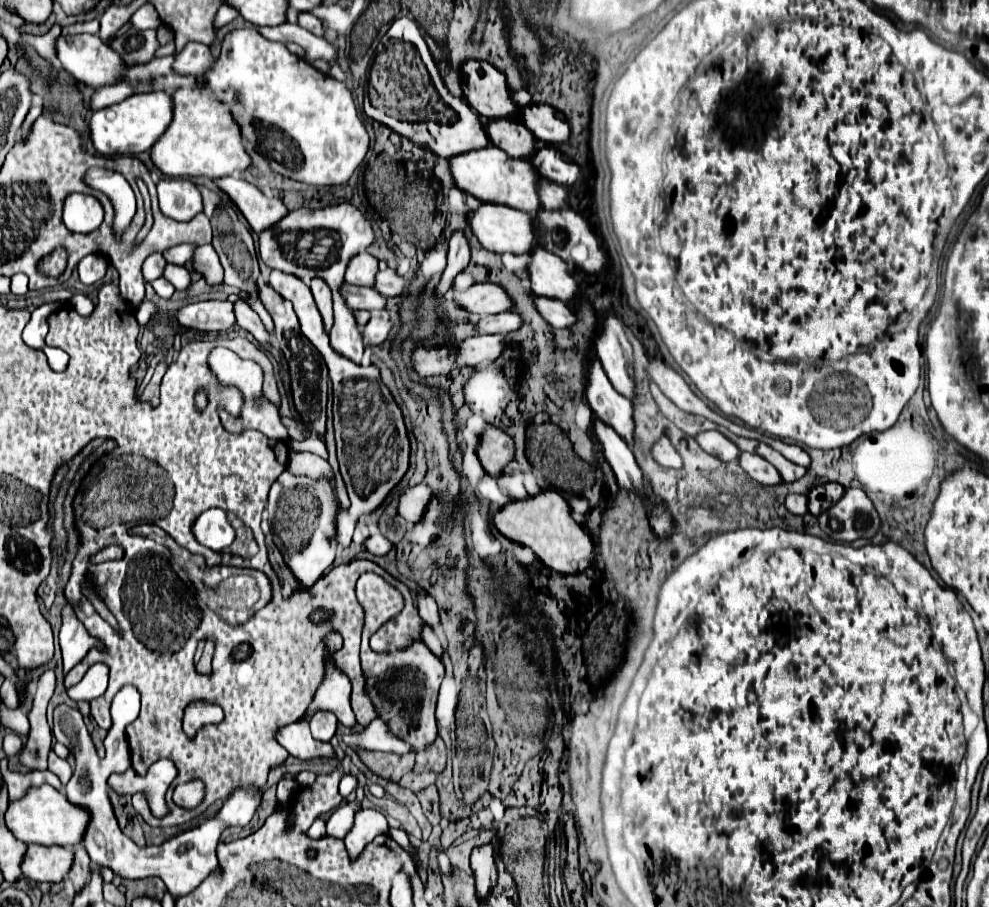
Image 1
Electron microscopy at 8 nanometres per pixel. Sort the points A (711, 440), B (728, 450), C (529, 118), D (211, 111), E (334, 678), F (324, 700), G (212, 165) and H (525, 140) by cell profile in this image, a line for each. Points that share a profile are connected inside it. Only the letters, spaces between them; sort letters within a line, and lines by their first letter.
A B
C
D G
E F
H

